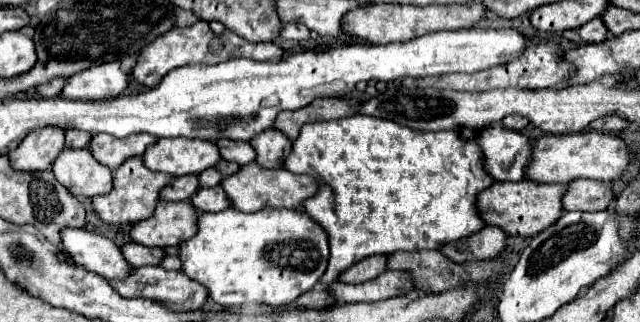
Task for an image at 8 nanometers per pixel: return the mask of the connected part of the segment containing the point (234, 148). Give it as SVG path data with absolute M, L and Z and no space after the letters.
M216 141L220 155L226 161L236 161L238 165L248 165L254 161L254 147L246 141Z

